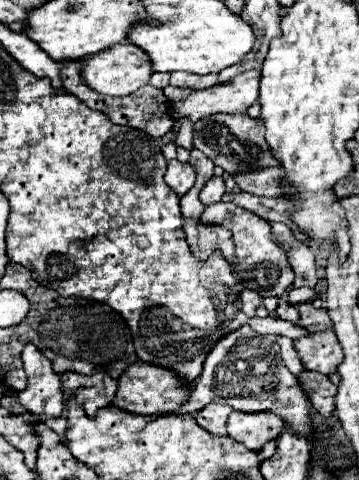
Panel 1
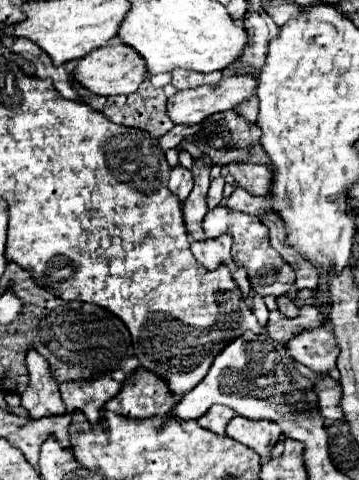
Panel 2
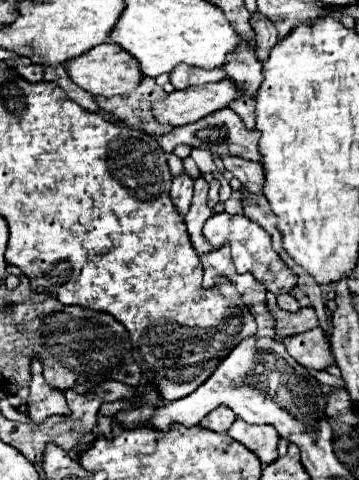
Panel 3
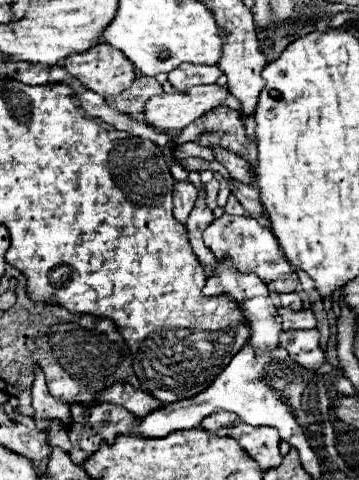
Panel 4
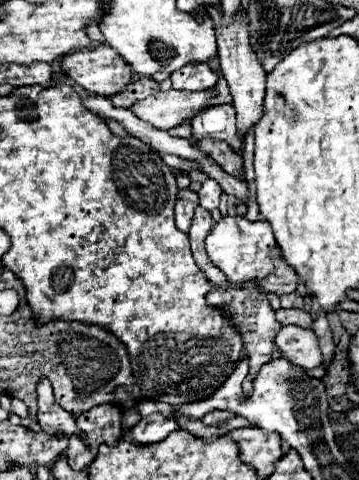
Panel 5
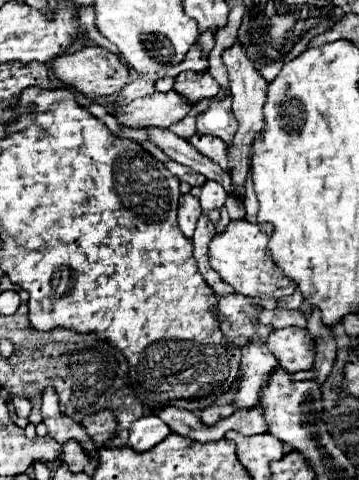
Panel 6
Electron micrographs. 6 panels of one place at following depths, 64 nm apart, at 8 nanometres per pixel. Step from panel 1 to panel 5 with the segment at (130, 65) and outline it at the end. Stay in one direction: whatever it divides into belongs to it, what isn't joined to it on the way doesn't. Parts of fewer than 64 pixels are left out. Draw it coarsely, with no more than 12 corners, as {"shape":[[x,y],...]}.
{"shape":[[106,44],[70,52],[60,68],[88,94],[114,96],[130,66]]}

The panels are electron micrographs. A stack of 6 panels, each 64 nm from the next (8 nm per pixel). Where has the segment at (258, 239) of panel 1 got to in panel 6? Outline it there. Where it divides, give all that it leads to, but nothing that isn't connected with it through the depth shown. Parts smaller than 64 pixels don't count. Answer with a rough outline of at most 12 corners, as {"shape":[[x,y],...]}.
{"shape":[[232,220],[210,266],[242,296],[280,300],[296,284],[268,254],[272,224]]}

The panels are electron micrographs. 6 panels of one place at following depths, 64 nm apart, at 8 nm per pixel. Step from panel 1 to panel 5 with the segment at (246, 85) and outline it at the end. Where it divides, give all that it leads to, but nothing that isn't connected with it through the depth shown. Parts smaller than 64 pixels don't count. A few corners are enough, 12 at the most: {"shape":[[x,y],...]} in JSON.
{"shape":[[214,90],[156,92],[130,110],[160,130],[202,112]]}

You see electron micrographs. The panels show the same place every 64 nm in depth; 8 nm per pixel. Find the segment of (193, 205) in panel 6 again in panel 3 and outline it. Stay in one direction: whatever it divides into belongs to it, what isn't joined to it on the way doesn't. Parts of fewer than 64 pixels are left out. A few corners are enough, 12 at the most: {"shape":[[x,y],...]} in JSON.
{"shape":[[174,178],[170,196],[180,216],[190,210],[194,180]]}

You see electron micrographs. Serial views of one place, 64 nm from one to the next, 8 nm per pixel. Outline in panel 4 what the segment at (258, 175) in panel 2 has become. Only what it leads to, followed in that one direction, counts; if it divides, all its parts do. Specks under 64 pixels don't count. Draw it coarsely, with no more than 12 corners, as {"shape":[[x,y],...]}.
{"shape":[[212,148],[216,160],[234,180],[256,184],[248,162],[226,148]]}

